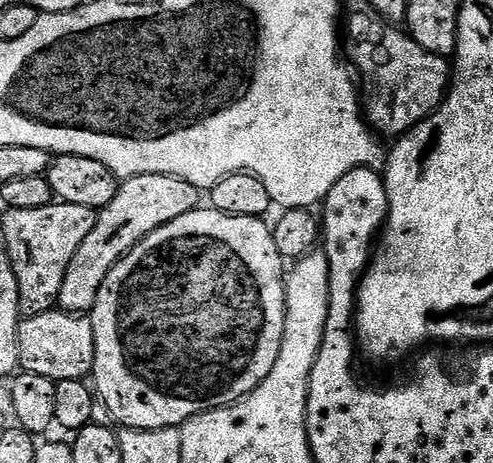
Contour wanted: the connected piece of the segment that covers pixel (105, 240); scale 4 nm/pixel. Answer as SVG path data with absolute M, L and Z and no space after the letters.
M148 173L121 180L116 197L112 197L112 201L108 201L108 205L98 211L96 229L92 229L92 233L84 237L84 245L76 249L76 257L72 257L68 273L64 273L58 307L71 315L93 312L100 289L112 268L135 245L144 241L144 237L176 221L176 217L184 217L184 213L199 210L198 195L199 187L171 175Z

